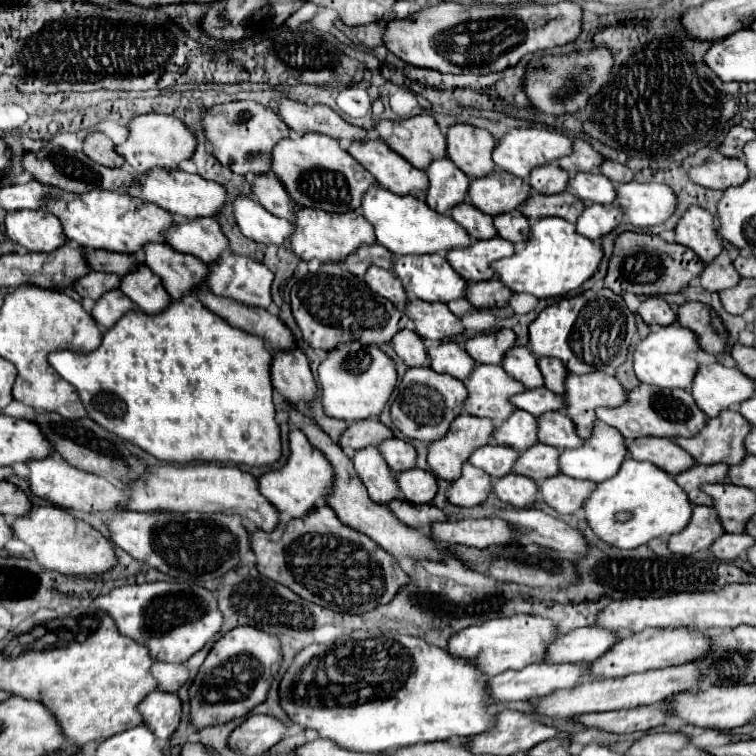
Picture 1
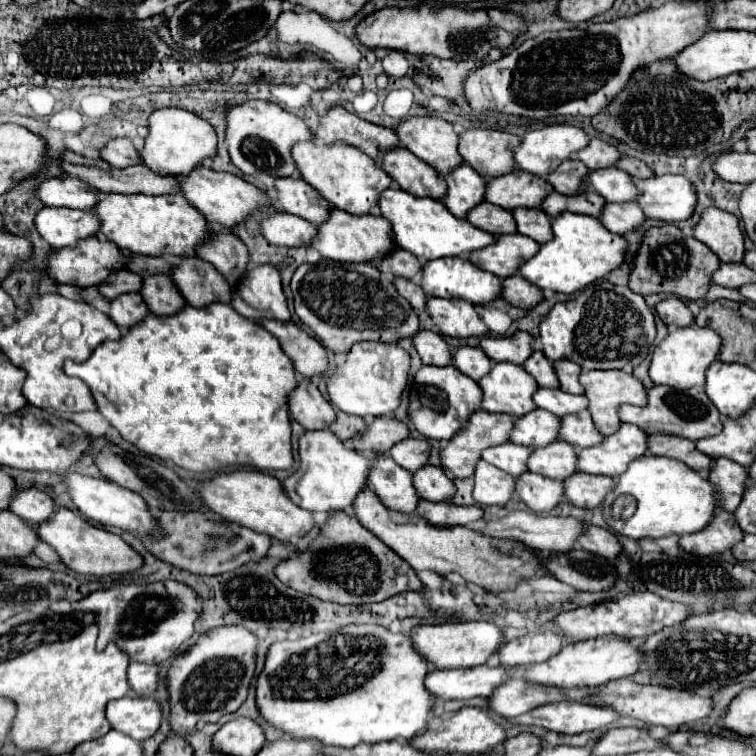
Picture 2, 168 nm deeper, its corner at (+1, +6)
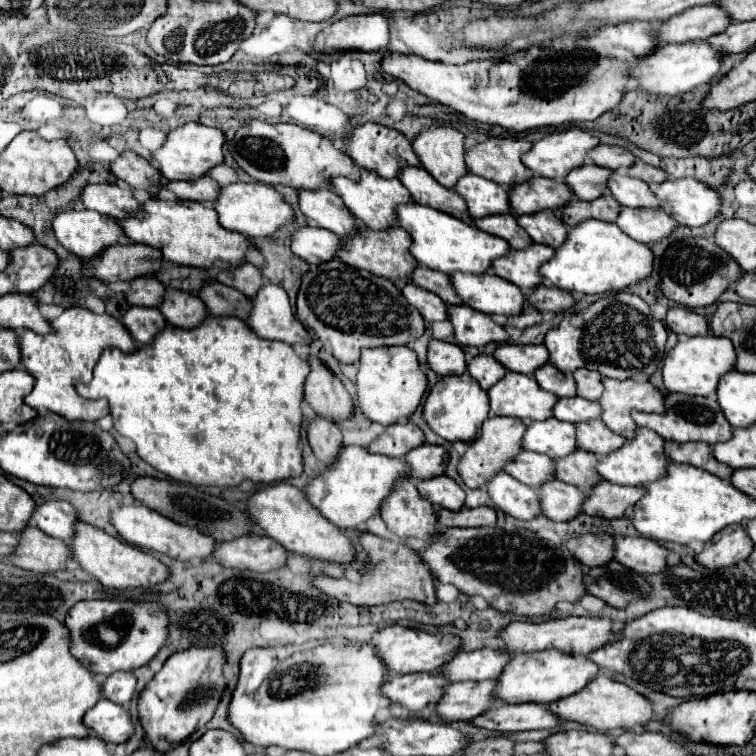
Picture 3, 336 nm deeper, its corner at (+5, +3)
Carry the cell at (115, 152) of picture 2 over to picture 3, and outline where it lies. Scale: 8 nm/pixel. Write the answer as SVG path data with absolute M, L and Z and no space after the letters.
M123 152L115 162L111 162L111 172L131 188L147 190L151 196L157 196L161 190L161 172L149 160L133 152Z

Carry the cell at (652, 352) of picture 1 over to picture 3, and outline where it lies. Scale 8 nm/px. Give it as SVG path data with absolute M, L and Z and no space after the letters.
M679 336L677 346L667 354L663 362L663 382L669 392L681 392L689 396L709 396L717 390L723 374L735 368L737 354L731 340L719 336Z

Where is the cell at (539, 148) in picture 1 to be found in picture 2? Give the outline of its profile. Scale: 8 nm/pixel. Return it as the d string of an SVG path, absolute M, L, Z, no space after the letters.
M551 125L527 131L521 143L513 149L513 159L519 169L545 177L561 161L573 157L589 143L583 129L573 125Z

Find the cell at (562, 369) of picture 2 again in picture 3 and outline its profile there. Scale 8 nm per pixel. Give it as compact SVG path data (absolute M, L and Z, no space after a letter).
M581 368L577 372L573 372L573 378L577 382L577 396L585 398L585 400L599 400L603 394L603 376L599 372Z

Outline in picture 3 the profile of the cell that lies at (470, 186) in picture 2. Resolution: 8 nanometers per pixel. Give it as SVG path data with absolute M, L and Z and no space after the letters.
M465 174L457 186L455 192L459 192L469 206L469 214L473 218L493 216L493 214L515 214L509 204L509 190L497 182L491 182L487 178Z

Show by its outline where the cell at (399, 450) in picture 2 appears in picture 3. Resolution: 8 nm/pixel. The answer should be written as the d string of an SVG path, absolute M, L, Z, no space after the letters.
M433 444L417 446L405 456L407 464L411 466L409 478L427 480L445 474L445 454L447 450L443 446L433 446Z

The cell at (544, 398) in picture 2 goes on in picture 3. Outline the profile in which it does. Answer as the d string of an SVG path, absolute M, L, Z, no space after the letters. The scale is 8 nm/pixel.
M559 398L559 404L555 404L555 418L565 420L571 424L579 424L585 420L593 420L601 416L601 406L597 402L585 400L585 398Z

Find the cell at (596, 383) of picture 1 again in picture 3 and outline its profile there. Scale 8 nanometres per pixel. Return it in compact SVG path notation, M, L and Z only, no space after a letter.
M603 378L605 392L599 400L603 406L603 422L617 434L633 440L637 424L631 418L633 410L639 412L665 412L665 396L649 382L635 382L635 380L611 380Z

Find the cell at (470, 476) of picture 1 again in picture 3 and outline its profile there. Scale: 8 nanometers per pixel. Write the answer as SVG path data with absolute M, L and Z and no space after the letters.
M499 472L493 480L489 480L487 492L495 508L501 508L517 520L531 520L543 514L537 490L511 478L507 472Z

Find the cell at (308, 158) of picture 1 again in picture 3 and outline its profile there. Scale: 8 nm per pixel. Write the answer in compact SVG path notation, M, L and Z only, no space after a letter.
M365 172L361 174L359 182L353 182L349 178L337 178L333 180L333 190L343 198L345 206L349 206L349 210L371 230L385 230L391 228L397 222L397 206L399 204L409 204L413 202L409 190L401 184L401 180L393 178L393 180L385 180L381 176L377 176L375 172Z

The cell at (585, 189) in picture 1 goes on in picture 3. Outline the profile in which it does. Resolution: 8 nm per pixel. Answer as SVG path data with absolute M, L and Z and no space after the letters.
M619 172L613 174L613 180L609 180L611 194L629 208L659 208L659 198L649 188L649 184L641 182L639 178L623 176Z

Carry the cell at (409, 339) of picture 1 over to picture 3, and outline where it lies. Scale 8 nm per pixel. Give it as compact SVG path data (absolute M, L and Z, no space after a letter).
M431 340L429 350L427 350L429 366L439 374L439 376L449 376L449 374L463 374L467 370L465 354L461 346L443 342L443 340Z

